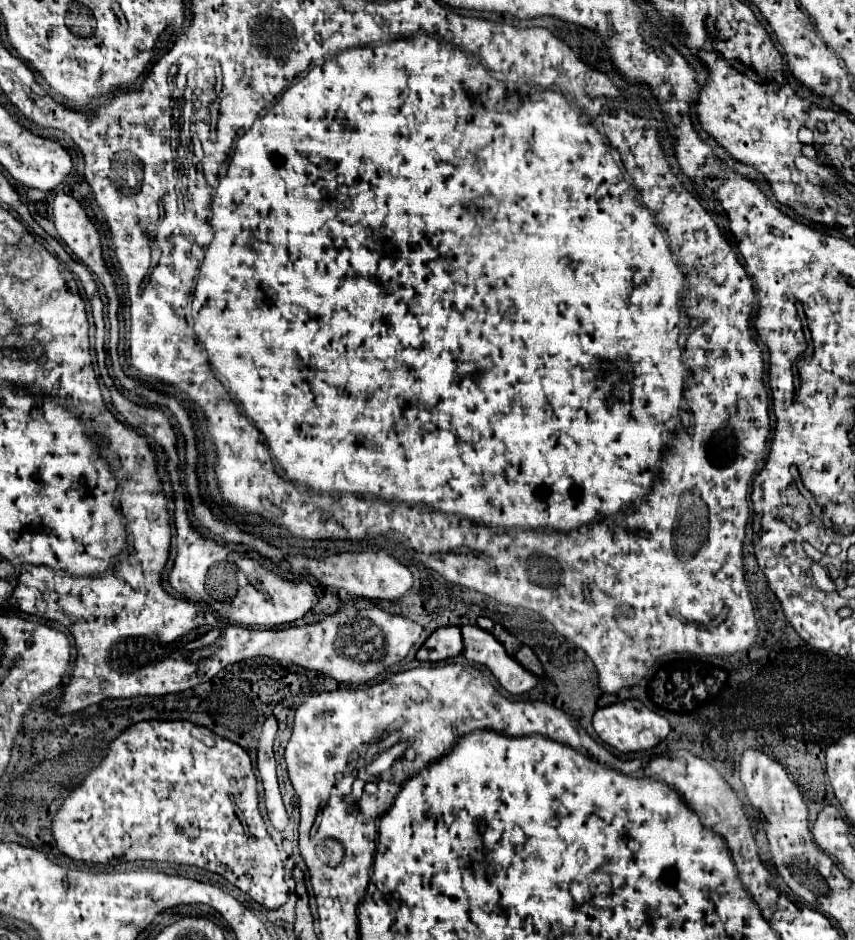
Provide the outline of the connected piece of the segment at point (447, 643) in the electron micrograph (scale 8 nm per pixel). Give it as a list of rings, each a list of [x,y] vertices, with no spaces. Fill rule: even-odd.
[[[439,627],[431,633],[431,637],[417,651],[417,659],[421,662],[437,663],[459,655],[463,649],[463,639],[459,627]]]

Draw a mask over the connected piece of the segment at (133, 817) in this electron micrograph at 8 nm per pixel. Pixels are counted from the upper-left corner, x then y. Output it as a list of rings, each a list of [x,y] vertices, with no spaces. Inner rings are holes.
[[[141,721],[123,729],[109,743],[99,767],[95,767],[57,809],[51,835],[59,853],[73,861],[107,863],[111,857],[121,857],[127,861],[195,865],[221,875],[265,909],[279,909],[289,897],[277,845],[267,833],[259,813],[257,780],[247,751],[191,721]],[[237,809],[243,821],[235,813]]]

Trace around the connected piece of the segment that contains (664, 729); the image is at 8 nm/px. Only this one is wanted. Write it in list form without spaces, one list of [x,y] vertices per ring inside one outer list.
[[[635,699],[619,701],[615,705],[599,709],[593,715],[593,727],[603,743],[615,747],[621,753],[635,753],[635,751],[651,749],[669,735],[669,721],[663,715],[647,709],[641,701],[635,701]]]

